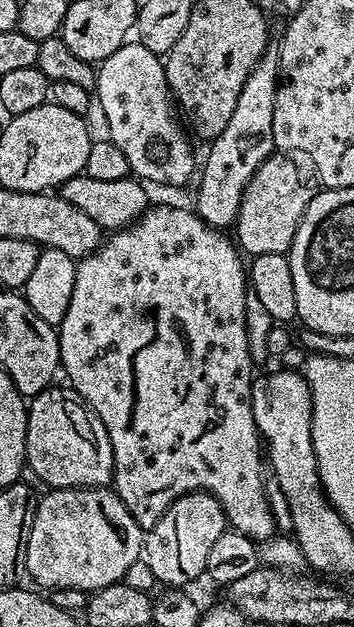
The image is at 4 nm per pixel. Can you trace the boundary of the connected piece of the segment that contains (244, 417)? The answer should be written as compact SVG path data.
M151 206L141 219L137 219L135 223L128 227L123 227L121 231L115 231L103 242L94 254L86 259L81 260L76 266L76 285L72 289L72 301L68 301L68 313L64 313L64 321L57 324L58 344L60 345L60 367L68 378L69 386L74 388L74 392L79 395L90 407L91 411L95 411L100 417L100 421L104 425L104 429L108 433L108 441L112 441L112 453L114 454L114 478L112 480L113 490L118 492L120 501L124 501L124 505L128 509L128 513L132 513L132 517L144 529L152 528L156 525L156 521L160 521L160 517L170 508L175 501L182 495L186 495L189 491L206 491L210 495L216 497L216 501L220 501L220 505L226 514L226 522L233 530L244 533L248 538L255 541L265 541L274 538L276 534L276 524L274 522L274 514L270 508L270 496L268 494L268 486L262 480L262 467L264 471L264 443L258 433L258 426L252 417L252 389L250 388L256 378L256 370L254 371L254 363L250 360L250 331L246 328L246 295L248 299L248 267L244 262L243 256L240 254L239 248L236 246L235 240L230 239L229 234L223 233L217 227L209 227L204 220L198 216L197 210L186 207L154 207Z

